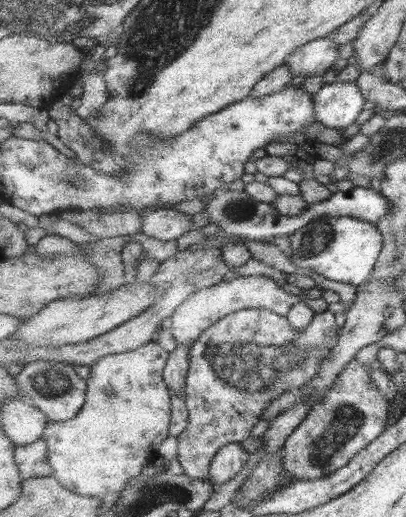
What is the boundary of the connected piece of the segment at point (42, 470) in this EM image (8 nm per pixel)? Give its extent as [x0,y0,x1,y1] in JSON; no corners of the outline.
[17,438,54,479]

